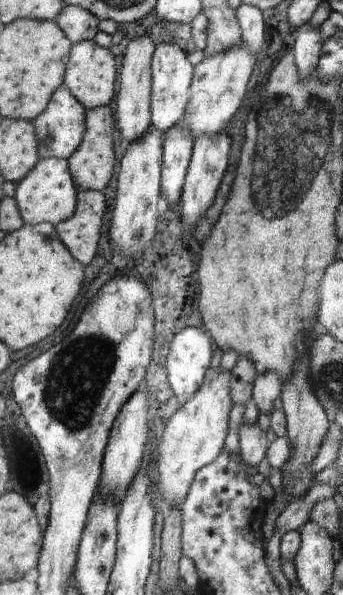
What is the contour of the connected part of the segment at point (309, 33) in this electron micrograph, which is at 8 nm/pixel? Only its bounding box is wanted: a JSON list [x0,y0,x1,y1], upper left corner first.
[293,24,322,78]

